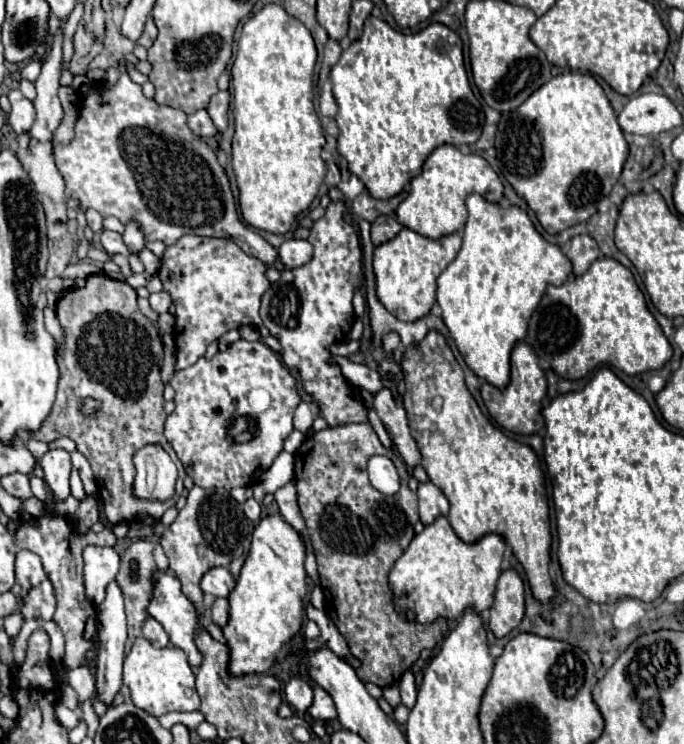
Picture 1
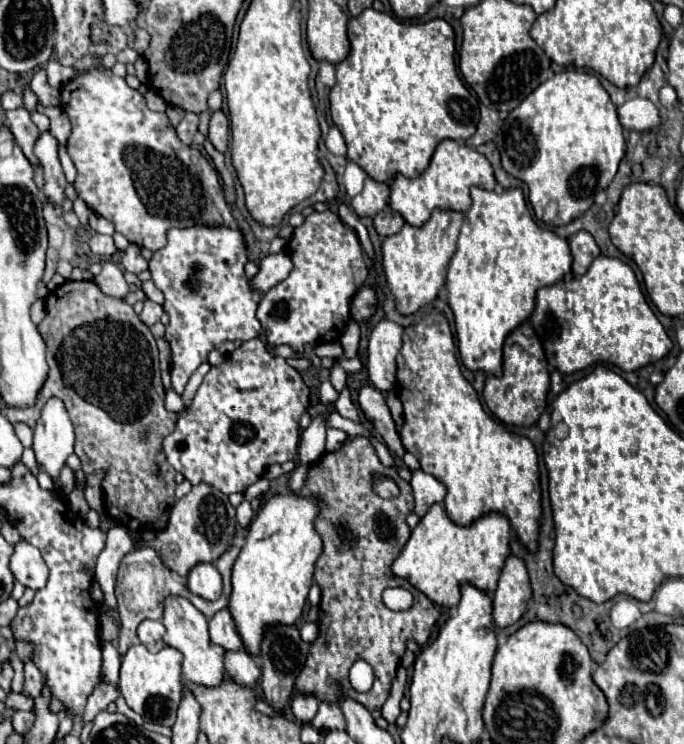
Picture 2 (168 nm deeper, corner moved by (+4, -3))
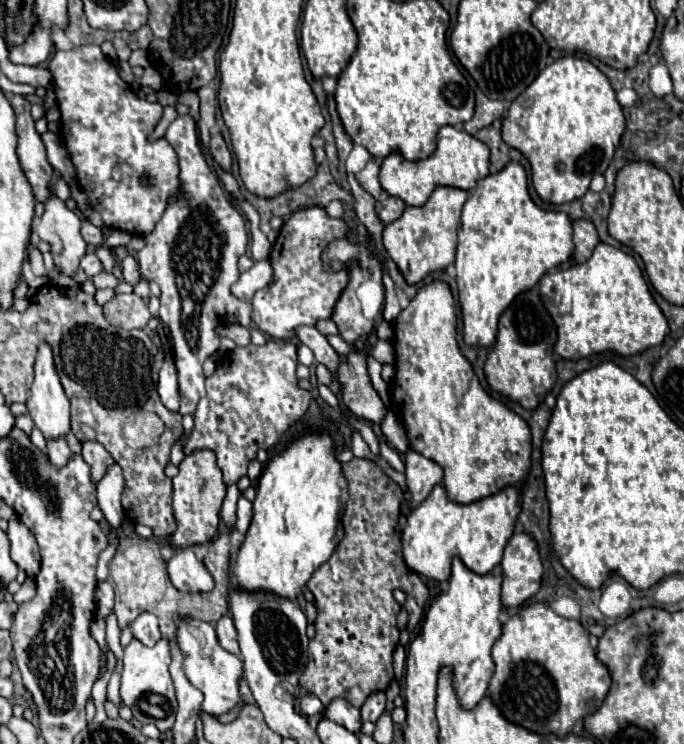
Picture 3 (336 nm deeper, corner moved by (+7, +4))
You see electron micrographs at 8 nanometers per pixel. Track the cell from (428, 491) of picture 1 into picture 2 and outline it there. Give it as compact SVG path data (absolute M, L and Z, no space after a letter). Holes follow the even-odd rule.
M417 469L411 473L411 487L413 487L413 497L415 497L415 513L419 517L423 517L427 513L427 509L435 503L443 503L445 495L447 495L447 487L435 479L433 475Z

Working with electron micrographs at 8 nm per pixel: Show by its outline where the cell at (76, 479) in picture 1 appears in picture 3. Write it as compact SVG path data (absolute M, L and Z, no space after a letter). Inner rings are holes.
M50 440L48 442L48 456L50 456L50 462L56 466L56 468L62 468L68 464L72 452L66 444L66 440Z

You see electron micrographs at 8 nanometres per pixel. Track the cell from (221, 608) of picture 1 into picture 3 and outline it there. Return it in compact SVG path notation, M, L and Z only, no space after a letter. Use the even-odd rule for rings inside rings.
M222 616L218 622L216 622L216 636L218 636L218 642L224 650L240 656L240 648L238 648L238 634L236 634L236 628L234 628L234 620L230 616Z

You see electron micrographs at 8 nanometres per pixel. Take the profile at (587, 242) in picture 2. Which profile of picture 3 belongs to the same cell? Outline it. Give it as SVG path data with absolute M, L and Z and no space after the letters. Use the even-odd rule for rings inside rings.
M576 220L574 224L574 260L580 264L580 262L586 262L588 256L592 256L596 244L600 242L598 240L598 234L596 234L596 228L590 220Z

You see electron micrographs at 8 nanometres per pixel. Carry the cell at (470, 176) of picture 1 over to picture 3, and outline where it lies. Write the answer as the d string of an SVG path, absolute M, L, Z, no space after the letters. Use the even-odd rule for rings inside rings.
M444 126L438 132L438 144L436 150L420 162L408 162L400 154L390 154L384 158L380 168L380 184L382 188L396 198L402 198L406 206L424 206L434 188L438 186L452 186L460 190L472 190L476 182L490 174L490 150L484 142L476 140L474 136L468 136L468 132Z

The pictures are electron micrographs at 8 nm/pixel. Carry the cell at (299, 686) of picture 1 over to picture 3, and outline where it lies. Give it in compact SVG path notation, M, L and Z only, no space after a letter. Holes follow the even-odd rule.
M304 692L302 696L300 696L300 712L304 714L304 716L316 716L316 714L320 714L322 712L322 702L316 698L316 696L312 696L310 692Z

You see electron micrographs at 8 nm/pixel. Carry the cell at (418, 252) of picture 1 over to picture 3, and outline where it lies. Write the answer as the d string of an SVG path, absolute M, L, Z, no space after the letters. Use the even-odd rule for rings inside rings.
M438 186L430 200L420 208L406 208L404 214L388 224L382 234L384 248L388 256L396 262L400 274L404 276L406 284L418 284L422 278L426 278L432 272L444 270L454 262L456 254L456 228L460 222L462 206L468 198L466 190L450 188L450 186Z

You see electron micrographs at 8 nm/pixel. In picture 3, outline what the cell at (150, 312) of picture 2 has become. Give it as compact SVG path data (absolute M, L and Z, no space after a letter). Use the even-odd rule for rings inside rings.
M118 294L104 304L104 316L110 324L120 328L146 328L150 320L150 310L142 298L136 294Z

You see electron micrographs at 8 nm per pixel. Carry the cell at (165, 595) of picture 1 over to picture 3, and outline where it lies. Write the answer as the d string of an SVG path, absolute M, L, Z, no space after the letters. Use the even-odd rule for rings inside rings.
M178 616L176 618L176 642L178 648L184 656L184 672L188 676L188 680L204 694L204 702L202 702L202 710L214 716L220 716L224 712L228 712L232 706L236 706L240 702L240 694L238 694L238 680L242 678L242 660L230 652L226 652L218 640L216 640L216 632L214 626L210 622L202 622L190 616Z

